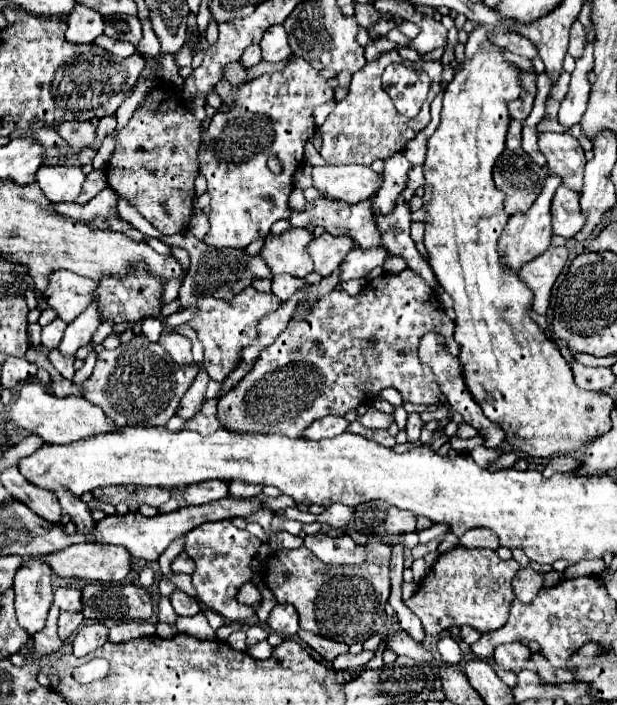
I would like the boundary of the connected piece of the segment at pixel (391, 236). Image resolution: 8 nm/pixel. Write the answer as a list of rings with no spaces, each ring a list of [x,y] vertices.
[[[415,165],[411,167],[409,179],[407,179],[407,189],[401,193],[399,197],[399,205],[393,207],[391,213],[387,215],[375,215],[375,225],[379,225],[379,231],[383,233],[383,245],[387,245],[387,249],[393,255],[401,255],[409,269],[417,271],[431,287],[437,285],[435,275],[431,273],[431,267],[423,261],[423,257],[419,255],[415,241],[409,235],[409,225],[411,225],[411,211],[409,211],[409,201],[413,199],[417,187],[423,185],[423,167]]]

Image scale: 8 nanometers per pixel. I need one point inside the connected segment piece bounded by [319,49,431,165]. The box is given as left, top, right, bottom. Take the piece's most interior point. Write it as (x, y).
(364, 126)

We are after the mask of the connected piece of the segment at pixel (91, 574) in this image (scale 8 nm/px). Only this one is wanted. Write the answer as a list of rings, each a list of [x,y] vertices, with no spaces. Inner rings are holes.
[[[99,543],[71,545],[67,549],[61,549],[59,553],[51,553],[51,555],[45,555],[41,559],[59,577],[75,577],[75,579],[87,579],[87,581],[123,581],[133,565],[131,555],[123,547],[99,545]]]

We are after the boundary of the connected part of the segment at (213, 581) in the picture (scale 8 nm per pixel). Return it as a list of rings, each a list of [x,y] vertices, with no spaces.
[[[213,521],[207,525],[199,525],[185,535],[185,553],[195,561],[193,587],[197,589],[199,601],[211,611],[219,613],[229,621],[245,621],[255,615],[253,607],[241,605],[237,601],[239,589],[251,581],[253,569],[251,561],[257,555],[261,541],[249,531],[237,529],[231,521]]]

